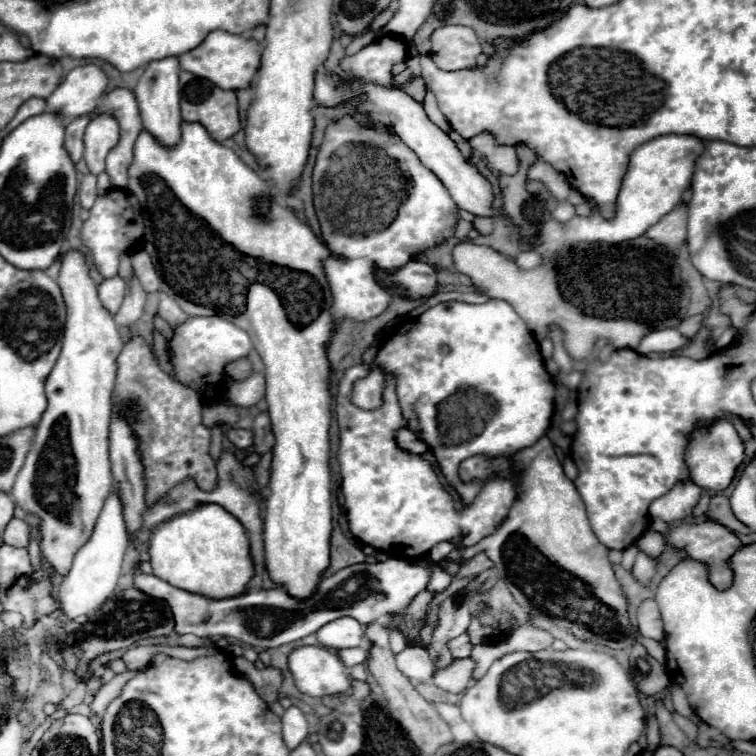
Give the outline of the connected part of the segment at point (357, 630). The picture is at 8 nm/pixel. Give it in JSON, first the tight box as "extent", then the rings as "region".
{"extent":[316,618,364,650],"region":[[[338,618],[334,622],[328,622],[326,626],[322,626],[316,636],[320,640],[320,644],[340,650],[340,648],[358,648],[362,646],[362,636],[364,626],[358,624],[358,620],[354,618]]]}

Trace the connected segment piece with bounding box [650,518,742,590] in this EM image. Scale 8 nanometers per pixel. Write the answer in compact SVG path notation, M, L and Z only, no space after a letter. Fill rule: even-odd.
M652 518L652 524L650 524L650 530L658 530L666 536L666 540L678 548L686 548L688 556L690 558L696 558L696 560L702 560L702 562L708 562L710 566L710 582L720 588L720 590L726 590L730 588L732 584L732 570L728 568L726 560L732 556L732 552L736 548L740 548L740 540L728 530L724 528L722 524L718 522L704 522L704 524L682 524L682 526L676 526L676 528L670 528L666 522L658 520L658 518Z

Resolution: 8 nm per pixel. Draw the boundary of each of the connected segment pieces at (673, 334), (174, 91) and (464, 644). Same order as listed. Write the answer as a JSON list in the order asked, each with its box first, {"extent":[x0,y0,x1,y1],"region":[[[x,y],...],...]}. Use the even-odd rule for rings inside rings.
[{"extent":[636,328,688,354],"region":[[[664,328],[664,330],[654,330],[642,336],[640,344],[636,346],[638,354],[650,354],[650,352],[674,352],[678,348],[684,348],[688,340],[678,334],[674,328]]]},{"extent":[134,58,182,148],"region":[[[162,58],[156,62],[150,62],[142,78],[138,80],[134,88],[134,96],[140,108],[142,124],[146,132],[154,132],[166,148],[170,144],[178,144],[178,136],[182,136],[182,116],[180,116],[180,86],[178,86],[178,58]]]},{"extent":[452,634,472,658],"region":[[[462,634],[460,640],[452,642],[452,654],[454,658],[468,658],[472,652],[472,642],[468,638],[468,634]]]}]

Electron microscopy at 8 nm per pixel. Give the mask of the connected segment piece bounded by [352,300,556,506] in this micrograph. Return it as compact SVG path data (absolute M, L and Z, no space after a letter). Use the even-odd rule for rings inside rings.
M450 300L436 304L420 314L410 330L394 330L390 338L380 346L372 364L382 364L382 372L374 368L370 376L358 380L354 384L352 402L366 410L378 408L378 404L382 404L382 384L386 384L386 372L390 372L390 376L396 378L398 402L406 420L406 428L428 444L444 478L452 488L456 488L464 506L474 502L478 488L474 488L474 484L464 484L458 478L458 466L462 460L476 454L510 456L518 452L518 448L530 448L530 444L536 444L550 428L556 390L554 378L544 368L536 338L524 320L514 312L514 308L510 308L510 304L504 300L490 300L486 304ZM444 346L448 352L442 350Z

